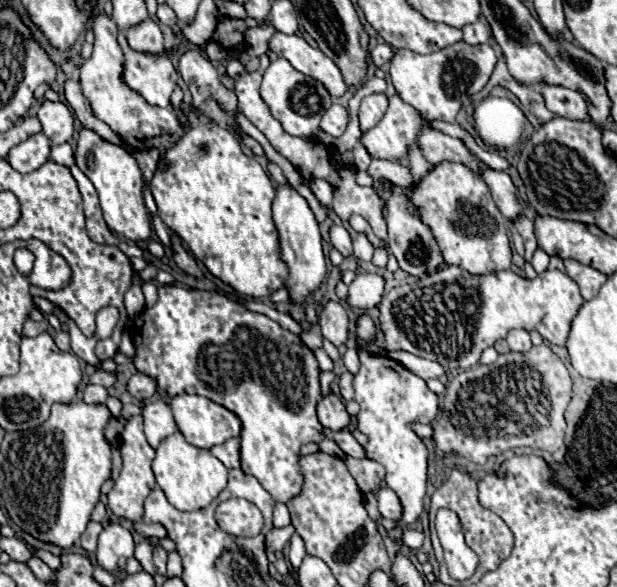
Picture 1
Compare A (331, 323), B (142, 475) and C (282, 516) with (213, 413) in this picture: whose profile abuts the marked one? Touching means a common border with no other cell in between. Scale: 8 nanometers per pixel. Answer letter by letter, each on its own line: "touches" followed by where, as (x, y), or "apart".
A: apart
B: apart
C: apart

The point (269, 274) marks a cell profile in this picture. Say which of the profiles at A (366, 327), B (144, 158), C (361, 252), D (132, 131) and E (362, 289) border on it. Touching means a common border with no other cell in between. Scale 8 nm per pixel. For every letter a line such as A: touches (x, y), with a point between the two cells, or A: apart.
A: apart
B: touches (153, 174)
C: apart
D: touches (176, 141)
E: apart

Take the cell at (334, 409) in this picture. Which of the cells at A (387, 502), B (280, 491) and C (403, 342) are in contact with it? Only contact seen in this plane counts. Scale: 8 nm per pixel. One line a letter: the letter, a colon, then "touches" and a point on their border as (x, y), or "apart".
A: apart
B: touches (316, 413)
C: apart

